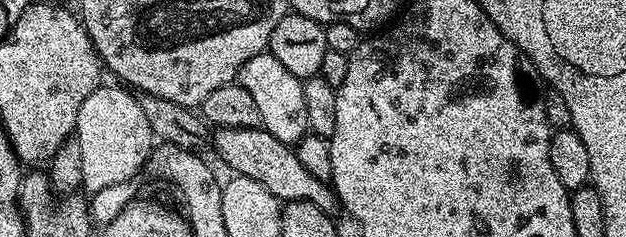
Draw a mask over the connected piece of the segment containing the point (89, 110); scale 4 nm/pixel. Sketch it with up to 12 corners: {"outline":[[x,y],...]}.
{"outline":[[101,84],[78,110],[83,188],[131,179],[155,145],[138,97]]}

